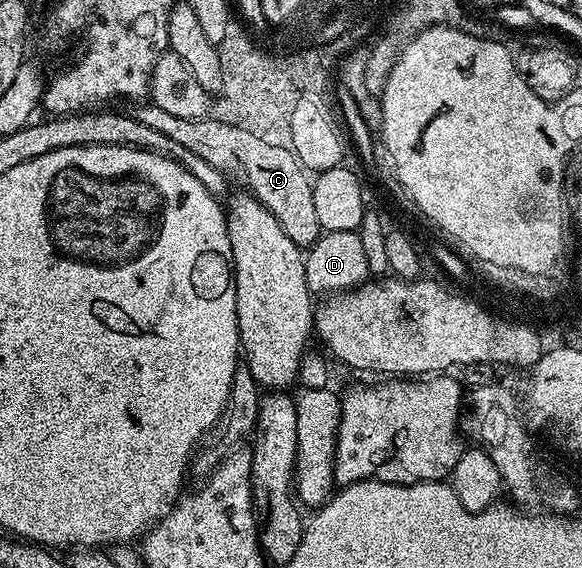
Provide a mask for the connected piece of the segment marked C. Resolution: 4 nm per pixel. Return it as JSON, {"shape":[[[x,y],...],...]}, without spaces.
{"shape":[[[146,100],[138,105],[142,104],[143,106],[132,110],[133,117],[139,118],[144,124],[148,124],[148,128],[153,128],[156,132],[164,132],[164,136],[188,148],[190,152],[200,156],[200,160],[208,160],[208,164],[212,164],[217,170],[223,172],[238,170],[239,176],[246,181],[245,189],[259,198],[264,208],[268,208],[268,212],[276,216],[276,220],[280,220],[280,228],[284,228],[286,235],[297,246],[303,248],[313,246],[320,233],[316,220],[316,203],[312,201],[314,184],[311,175],[299,162],[293,150],[276,144],[267,144],[257,136],[252,136],[252,132],[244,132],[244,128],[233,126],[221,117],[218,119],[214,118],[215,116],[207,116],[186,120],[164,112],[164,108],[155,106],[153,101]]]}

